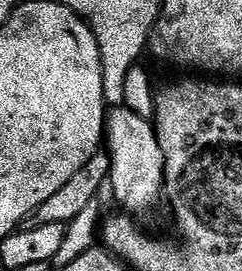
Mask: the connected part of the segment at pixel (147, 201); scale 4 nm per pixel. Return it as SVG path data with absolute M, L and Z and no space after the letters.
M127 106L111 109L104 127L104 150L110 156L108 187L127 215L150 214L164 202L166 169L158 134L147 119L136 116Z

